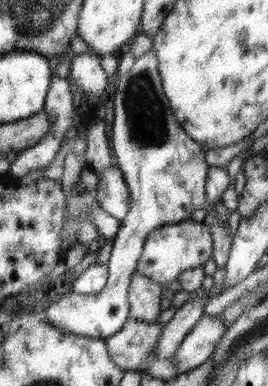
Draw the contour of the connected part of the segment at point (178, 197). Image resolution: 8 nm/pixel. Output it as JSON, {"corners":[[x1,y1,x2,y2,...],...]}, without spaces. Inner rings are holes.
{"corners":[[155,49,136,58,131,70,125,76,119,78,115,94,113,96,114,120,111,128,111,152,114,164,118,165,124,174,124,180,128,184,130,208,129,214,120,222,121,228,113,238,112,251,108,262,108,281,97,295,81,295,75,292,65,294,57,302,49,304,43,312,44,318,58,330,68,330,77,336,89,336,99,339,108,339,120,331,131,317,131,305,128,301,129,284,132,283,132,275,139,266,140,256,144,252,144,240,149,237,155,228,163,224,179,223,193,217,193,212,205,210,204,223,209,225,215,247,212,250,217,267,224,267,230,256,232,240,228,224,223,225,217,219,215,204,208,198,208,171,207,153,197,141,181,128,179,121,173,116,171,104,162,89,162,80,158,71,158,58]]}

